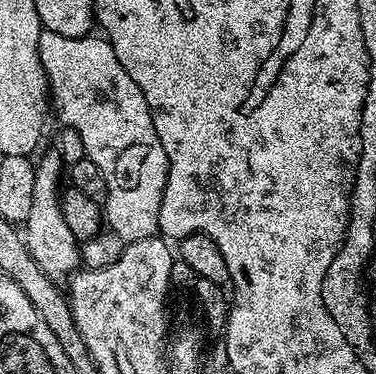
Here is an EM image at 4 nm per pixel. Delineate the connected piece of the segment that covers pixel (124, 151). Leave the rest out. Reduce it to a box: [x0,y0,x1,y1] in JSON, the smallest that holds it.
[38,30,168,244]

